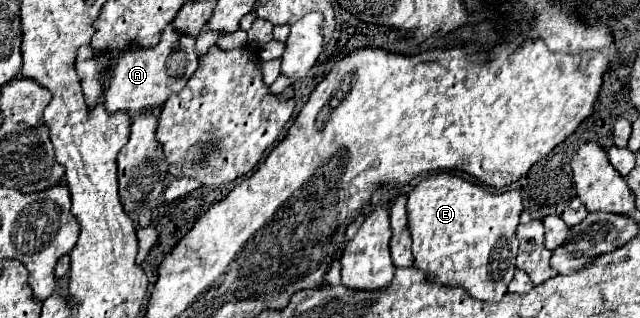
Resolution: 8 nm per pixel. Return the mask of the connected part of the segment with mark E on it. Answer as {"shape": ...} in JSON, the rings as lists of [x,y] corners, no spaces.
{"shape":[[[434,173],[426,177],[408,193],[408,225],[414,241],[412,243],[414,267],[422,269],[438,283],[466,287],[466,291],[470,291],[474,299],[500,301],[516,269],[516,253],[518,253],[516,227],[522,209],[524,205],[518,189],[510,189],[496,195],[488,193],[488,189],[482,185],[474,185],[450,173]]]}

